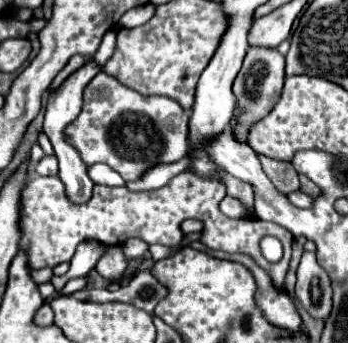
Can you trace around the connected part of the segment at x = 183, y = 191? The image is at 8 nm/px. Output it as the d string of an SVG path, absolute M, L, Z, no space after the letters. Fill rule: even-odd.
M183 171L179 177L171 179L165 187L155 191L141 191L133 193L125 185L123 187L107 187L107 185L95 185L93 197L77 205L69 201L65 195L65 183L59 177L33 177L27 187L23 189L23 219L21 219L21 249L27 249L29 253L29 265L33 269L41 267L55 267L63 261L69 261L77 249L79 243L89 239L113 239L113 241L99 241L103 245L113 243L121 245L131 237L139 237L149 245L179 245L183 233L181 233L181 221L185 219L199 219L203 221L201 231L201 243L215 251L225 253L245 253L259 263L271 277L271 283L275 287L283 287L285 273L289 269L291 261L291 243L293 235L273 223L261 221L261 219L229 219L223 213L219 213L219 203L227 195L227 187L221 179L203 177L191 171ZM263 235L275 235L283 243L283 259L279 263L269 263L263 259L259 251L259 239Z

